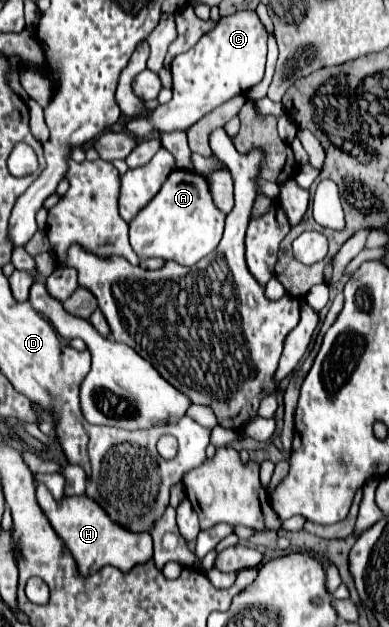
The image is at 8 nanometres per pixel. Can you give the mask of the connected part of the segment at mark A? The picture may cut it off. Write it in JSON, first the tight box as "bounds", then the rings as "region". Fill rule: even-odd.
{"bounds":[130,171,226,265],"region":[[[174,171],[164,181],[158,195],[130,221],[130,245],[140,259],[160,257],[172,259],[180,265],[194,265],[220,243],[224,217],[226,215],[216,209],[208,183],[202,175],[192,171]]]}

